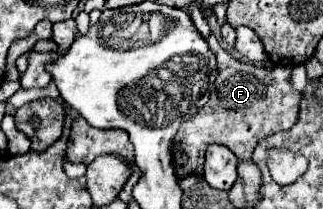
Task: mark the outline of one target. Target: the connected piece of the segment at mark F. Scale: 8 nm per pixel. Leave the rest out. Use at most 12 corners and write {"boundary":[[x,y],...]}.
{"boundary":[[215,40],[209,102],[173,138],[177,178],[209,144],[251,158],[297,122],[291,68],[257,68]]}

